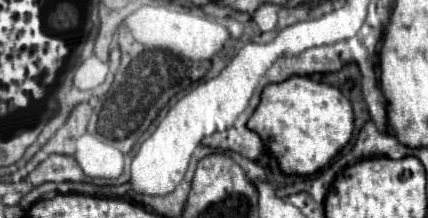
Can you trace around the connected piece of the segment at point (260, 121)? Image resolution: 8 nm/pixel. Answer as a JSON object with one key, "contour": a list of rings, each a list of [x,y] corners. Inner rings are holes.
{"contour":[[[291,76],[263,88],[261,102],[247,126],[261,136],[283,174],[309,176],[321,170],[351,140],[353,108],[335,86],[313,82],[307,76]]]}

